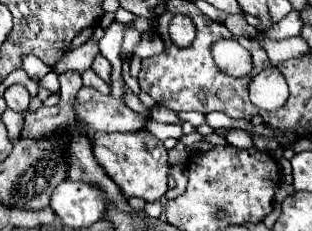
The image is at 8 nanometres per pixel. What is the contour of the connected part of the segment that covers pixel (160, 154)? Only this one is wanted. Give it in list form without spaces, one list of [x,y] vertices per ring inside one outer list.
[[[148,131],[126,133],[102,133],[94,135],[92,151],[108,177],[122,187],[128,197],[142,197],[146,201],[158,201],[168,191],[168,153],[158,137]]]

